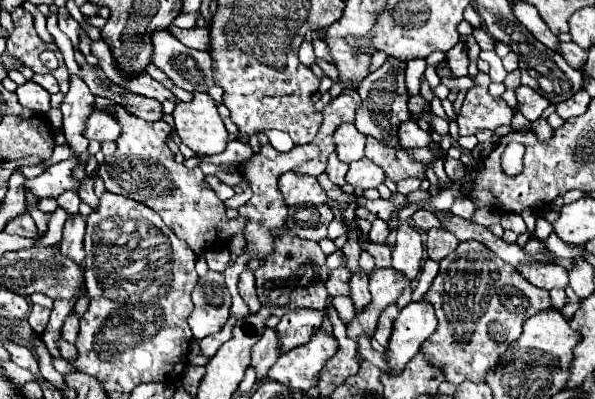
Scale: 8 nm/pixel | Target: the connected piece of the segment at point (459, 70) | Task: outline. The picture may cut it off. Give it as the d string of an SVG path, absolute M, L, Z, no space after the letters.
M462 46L452 48L452 52L448 52L446 56L450 58L450 70L452 70L450 78L460 78L460 76L466 76L468 74L470 60L462 54Z

